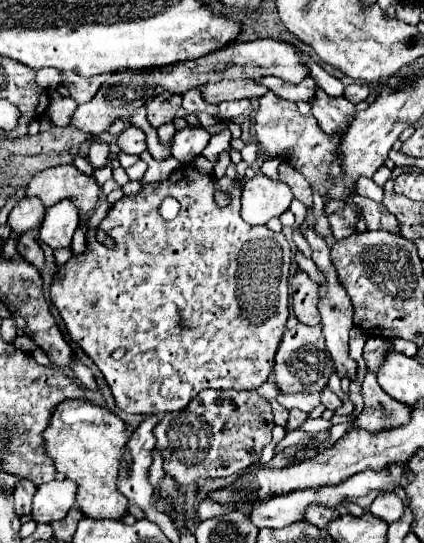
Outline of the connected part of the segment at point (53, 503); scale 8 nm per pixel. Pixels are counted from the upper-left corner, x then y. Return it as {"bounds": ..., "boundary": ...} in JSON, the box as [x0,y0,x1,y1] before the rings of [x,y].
{"bounds":[31,480,75,522],"boundary":[[[53,480],[47,484],[37,486],[33,496],[33,510],[31,518],[35,522],[55,522],[67,516],[69,508],[75,502],[75,484],[71,480]]]}

